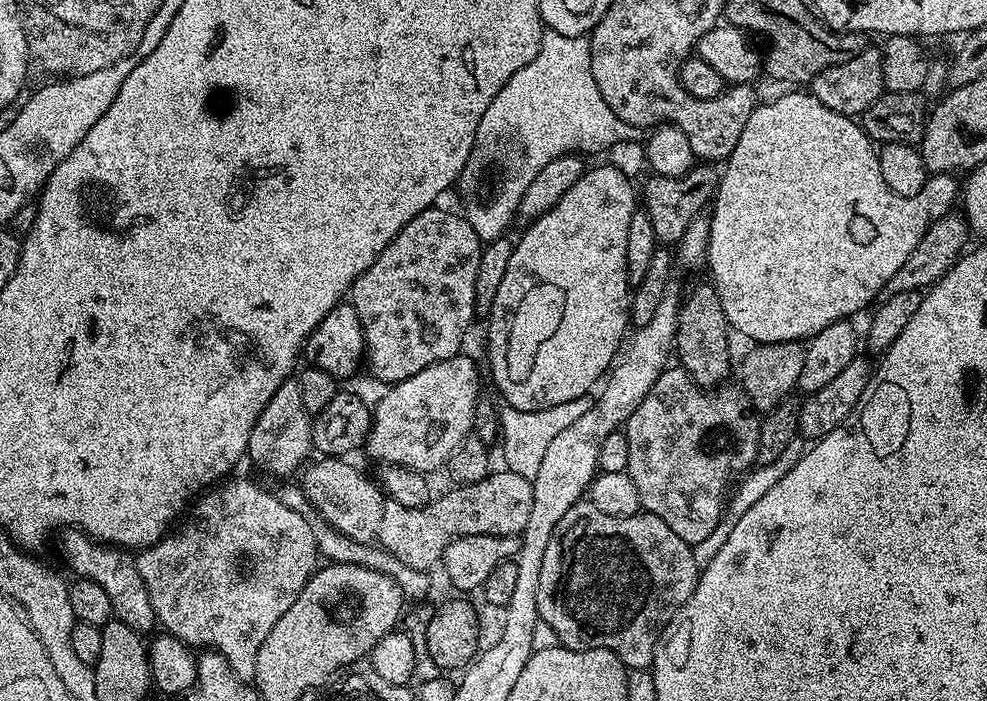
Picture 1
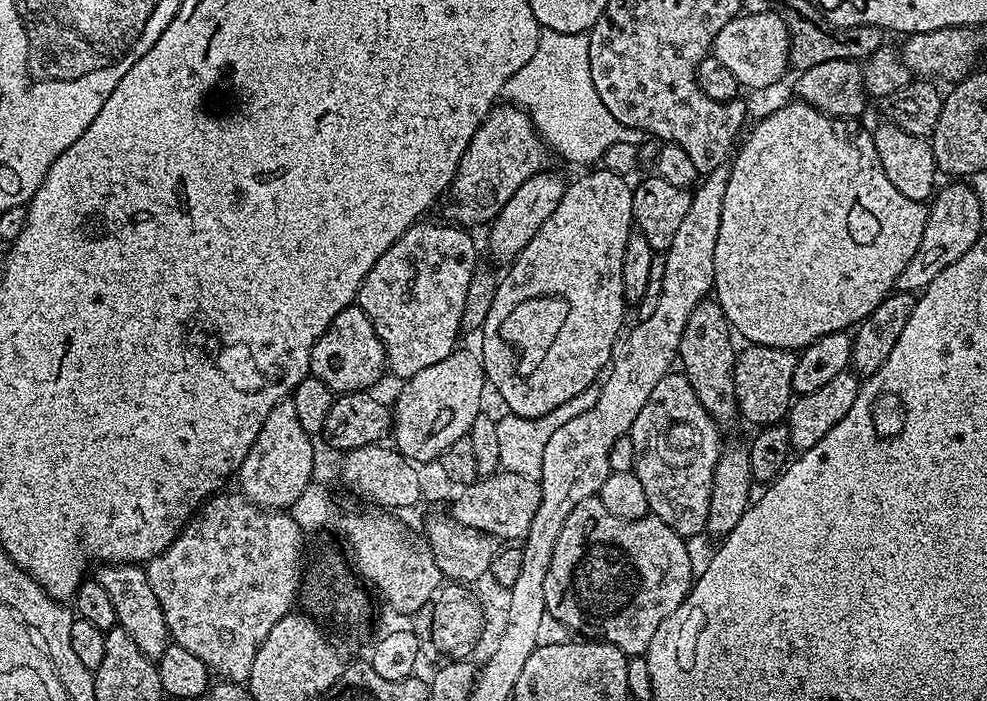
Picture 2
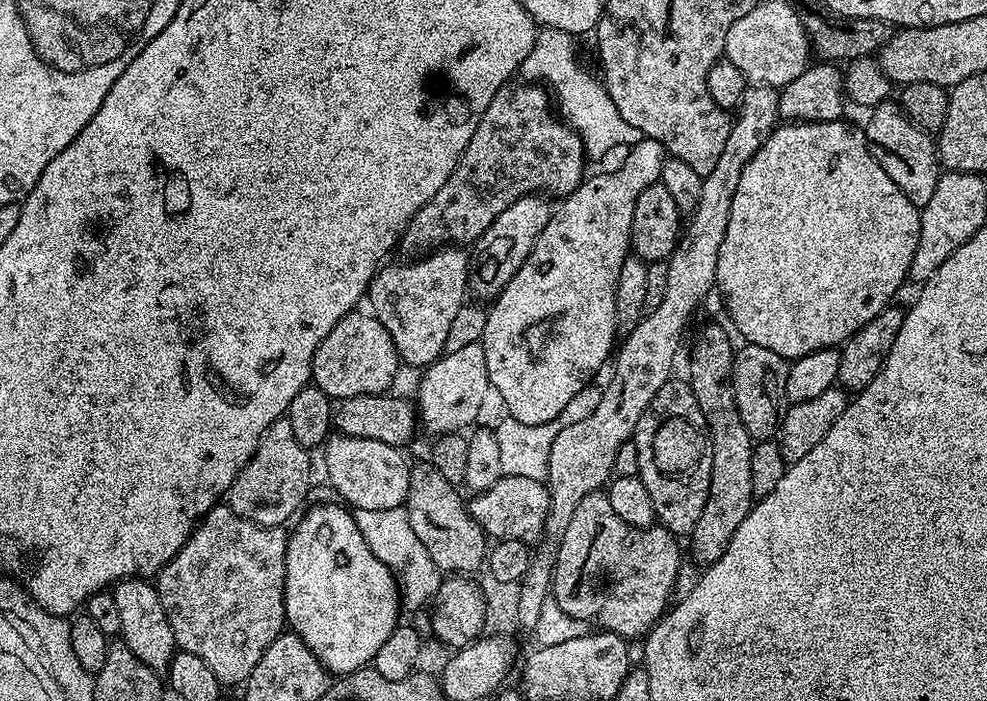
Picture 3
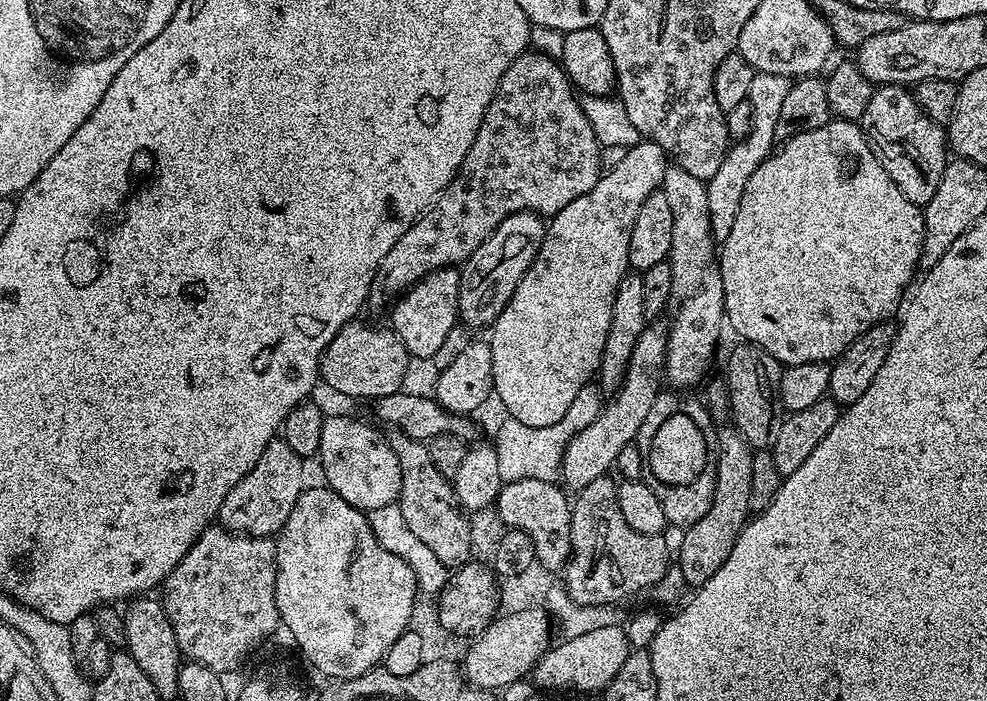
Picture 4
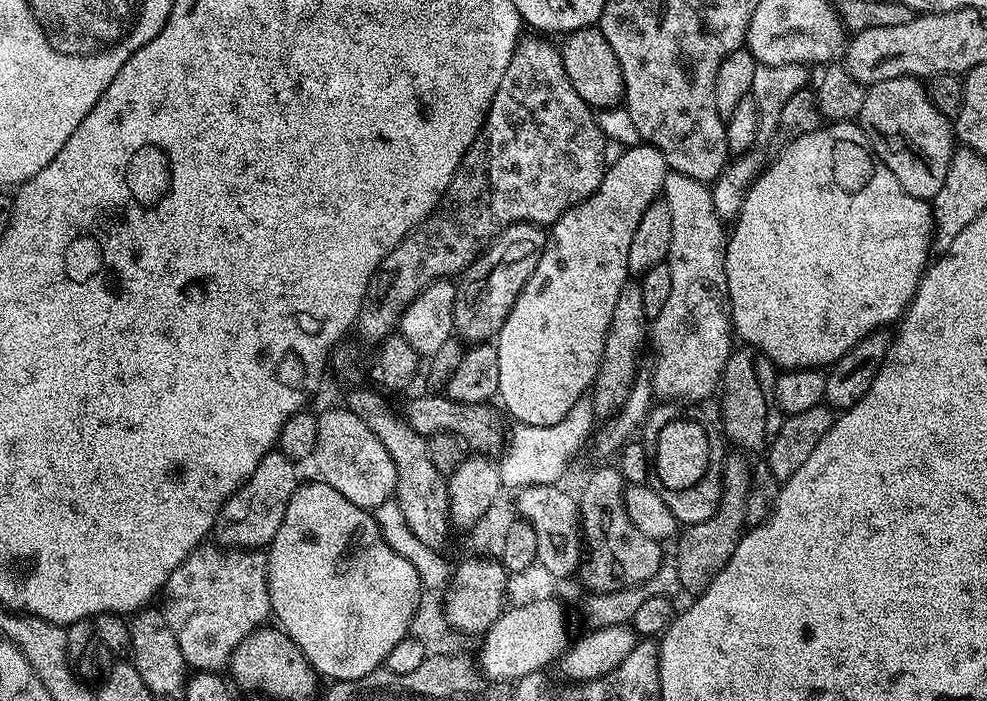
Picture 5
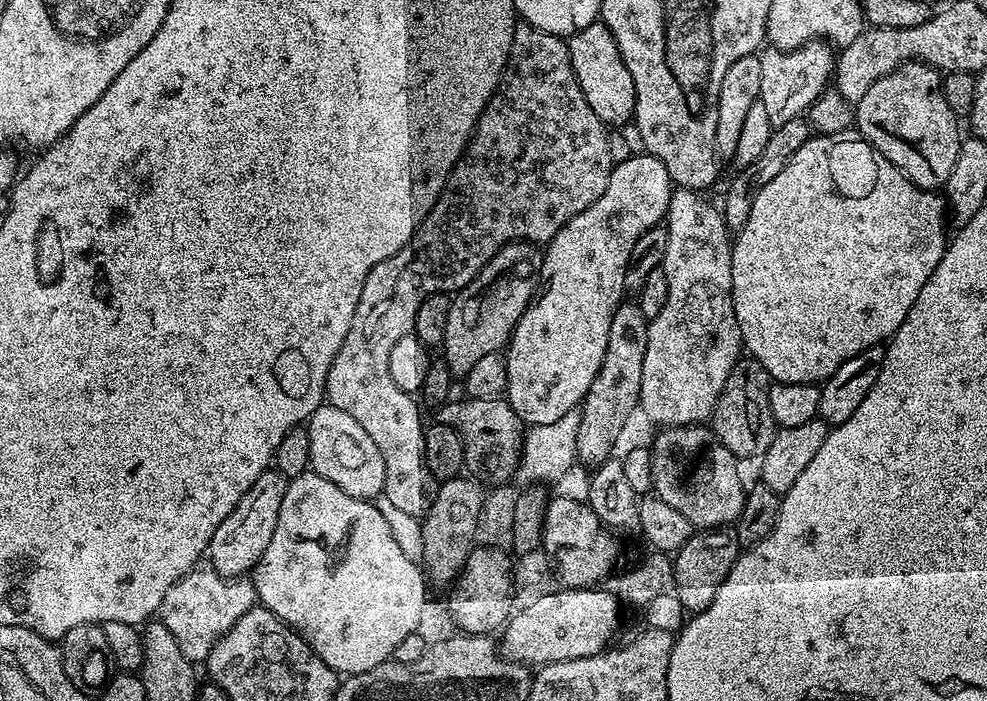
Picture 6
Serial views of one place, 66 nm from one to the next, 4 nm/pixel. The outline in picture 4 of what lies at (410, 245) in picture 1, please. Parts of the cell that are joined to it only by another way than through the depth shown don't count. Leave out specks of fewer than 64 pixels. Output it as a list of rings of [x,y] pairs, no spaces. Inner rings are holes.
[[[455,267],[439,268],[437,272],[430,272],[413,284],[393,303],[397,304],[392,308],[390,327],[398,334],[398,338],[402,338],[409,357],[430,358],[440,349],[446,334],[450,334],[450,330],[457,327],[460,314],[459,293],[460,272]]]

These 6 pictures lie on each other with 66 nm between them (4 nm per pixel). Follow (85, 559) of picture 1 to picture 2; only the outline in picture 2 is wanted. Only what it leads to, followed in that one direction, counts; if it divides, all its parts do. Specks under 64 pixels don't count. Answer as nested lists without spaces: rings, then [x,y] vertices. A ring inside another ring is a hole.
[[[106,564],[95,569],[94,579],[106,586],[106,590],[110,590],[118,627],[126,630],[130,638],[134,638],[142,654],[146,654],[152,660],[159,660],[160,655],[169,646],[170,637],[166,617],[162,614],[162,606],[158,606],[158,597],[150,586],[147,571],[138,564]]]

